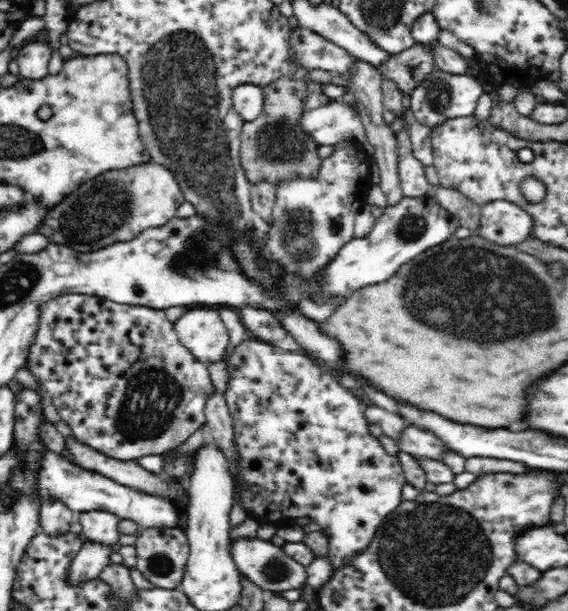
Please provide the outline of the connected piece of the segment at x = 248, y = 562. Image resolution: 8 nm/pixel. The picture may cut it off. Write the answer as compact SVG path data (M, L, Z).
M263 537L235 538L230 540L230 552L244 578L258 585L267 595L288 589L301 589L306 585L306 566L285 554L283 546L277 546Z

